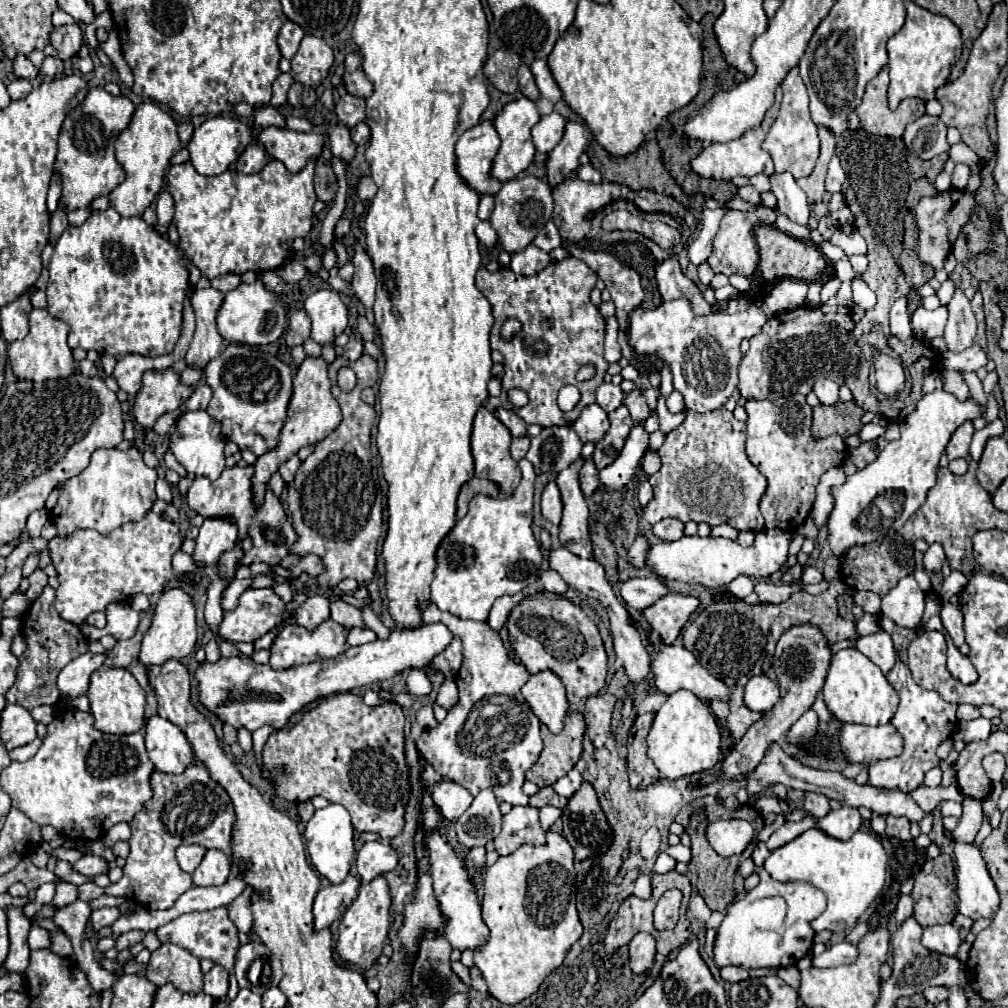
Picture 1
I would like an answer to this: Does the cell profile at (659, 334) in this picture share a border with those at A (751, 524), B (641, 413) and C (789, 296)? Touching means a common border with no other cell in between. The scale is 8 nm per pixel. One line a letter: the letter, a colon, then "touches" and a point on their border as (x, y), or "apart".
A: touches (704, 412)
B: apart
C: touches (765, 307)

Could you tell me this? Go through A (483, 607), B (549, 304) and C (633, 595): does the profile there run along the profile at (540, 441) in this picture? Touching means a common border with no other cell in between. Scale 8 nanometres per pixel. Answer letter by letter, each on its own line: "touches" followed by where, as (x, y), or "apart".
A: touches (530, 462)
B: touches (557, 425)
C: apart

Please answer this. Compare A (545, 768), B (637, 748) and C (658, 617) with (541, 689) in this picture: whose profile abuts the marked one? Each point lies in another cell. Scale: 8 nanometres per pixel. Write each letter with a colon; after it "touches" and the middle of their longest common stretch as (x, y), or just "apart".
A: touches (562, 725)
B: apart
C: apart

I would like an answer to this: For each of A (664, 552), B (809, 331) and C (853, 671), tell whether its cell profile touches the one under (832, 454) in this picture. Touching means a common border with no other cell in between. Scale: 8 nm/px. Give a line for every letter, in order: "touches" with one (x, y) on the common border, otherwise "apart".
A: touches (779, 529)
B: touches (777, 398)
C: apart

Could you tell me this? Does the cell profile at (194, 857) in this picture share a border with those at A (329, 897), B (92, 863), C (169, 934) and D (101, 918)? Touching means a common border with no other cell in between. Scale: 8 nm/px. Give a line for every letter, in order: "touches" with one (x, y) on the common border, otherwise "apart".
A: apart
B: apart
C: apart
D: apart

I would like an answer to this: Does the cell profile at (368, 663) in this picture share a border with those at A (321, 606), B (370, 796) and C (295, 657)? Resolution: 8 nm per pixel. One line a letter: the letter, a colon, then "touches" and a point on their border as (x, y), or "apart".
A: apart
B: touches (336, 693)
C: touches (307, 663)

